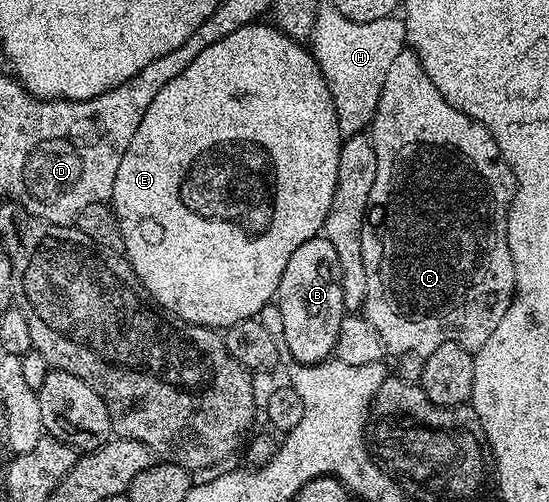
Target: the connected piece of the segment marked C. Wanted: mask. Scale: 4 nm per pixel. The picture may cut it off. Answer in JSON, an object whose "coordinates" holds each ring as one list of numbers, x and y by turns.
{"coordinates":[[403,49,396,56,396,61,392,61,392,66,388,68,388,77,384,80,384,89,380,93,380,101,378,108,374,114,374,121,368,128,370,140,374,142,376,149,376,182,372,185,372,193,368,197,368,209,366,210,366,220,362,226,362,252,364,253,364,273,368,273,368,293,366,294,366,306,364,314,368,322,376,329,376,333,380,333,383,348,387,352,390,351,394,355,418,355,417,357,425,357,436,353,436,349,440,349,440,345,445,343,459,343,471,349,477,349,484,345,484,341,488,341,488,337,492,337,492,329,496,329,496,325,500,325,500,317,504,317,504,313,508,309,508,305,514,302,514,262,512,261,512,253,508,249,508,237,506,236,506,218,510,212,510,203,514,199,514,174,512,169,504,161,504,157,500,153,500,149,496,145,496,141,492,137,492,133,488,133,488,129,484,129,484,125,480,125,472,117,468,117,464,113,460,113,460,109,456,109,452,105,448,105,448,101,444,101,444,97,440,93,440,89,436,89,436,85,432,85,432,77,428,77,428,73,424,73,424,65,420,65,418,55,415,51]]}

